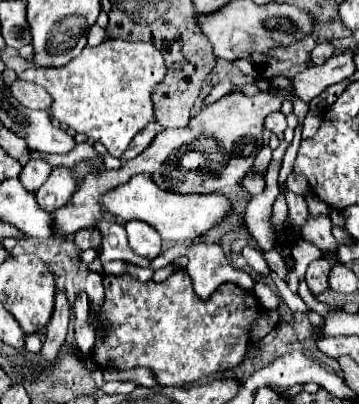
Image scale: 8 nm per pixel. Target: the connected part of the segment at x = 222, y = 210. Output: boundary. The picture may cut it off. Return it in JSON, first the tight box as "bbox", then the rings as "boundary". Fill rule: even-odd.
{"bbox":[101,174,233,242],"boundary":[[[137,174],[129,182],[113,188],[101,200],[105,212],[113,214],[119,220],[143,220],[153,226],[163,240],[171,242],[195,242],[199,236],[207,234],[215,226],[219,226],[233,210],[231,202],[223,194],[209,194],[209,196],[183,196],[173,194],[157,188],[149,174]]]}

